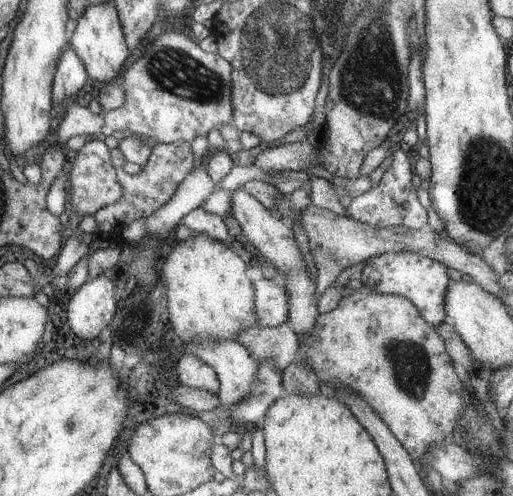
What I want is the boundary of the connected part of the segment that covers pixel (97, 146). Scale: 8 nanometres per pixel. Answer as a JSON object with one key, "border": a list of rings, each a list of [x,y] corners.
{"border":[[[97,139],[87,142],[75,156],[71,170],[68,170],[69,210],[80,217],[92,216],[101,208],[119,201],[122,196],[121,186],[116,178],[109,148]]]}

